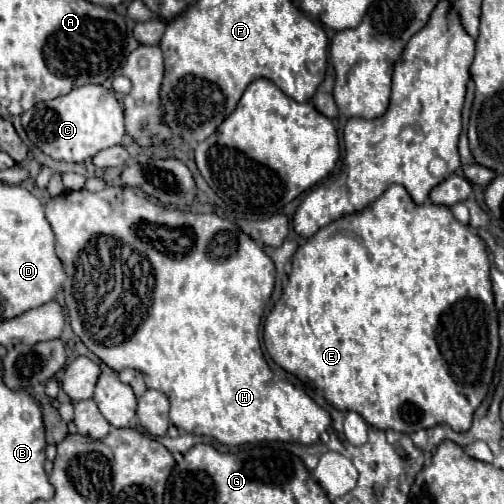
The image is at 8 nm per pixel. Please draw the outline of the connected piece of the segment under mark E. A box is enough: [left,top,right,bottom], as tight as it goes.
[264,185,500,435]

